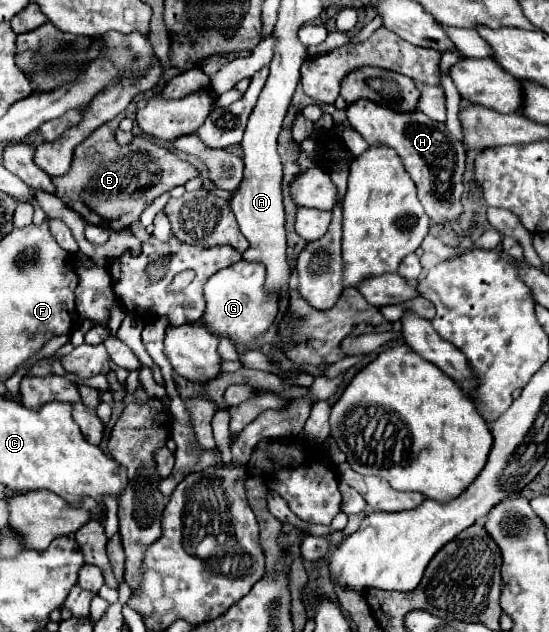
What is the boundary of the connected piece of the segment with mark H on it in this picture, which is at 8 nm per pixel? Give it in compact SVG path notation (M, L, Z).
M358 101L356 105L350 105L346 113L352 129L356 129L368 145L386 145L398 153L404 169L416 183L418 199L432 223L450 223L462 215L466 151L462 143L450 135L444 123L426 117L422 111L396 113L372 101Z

